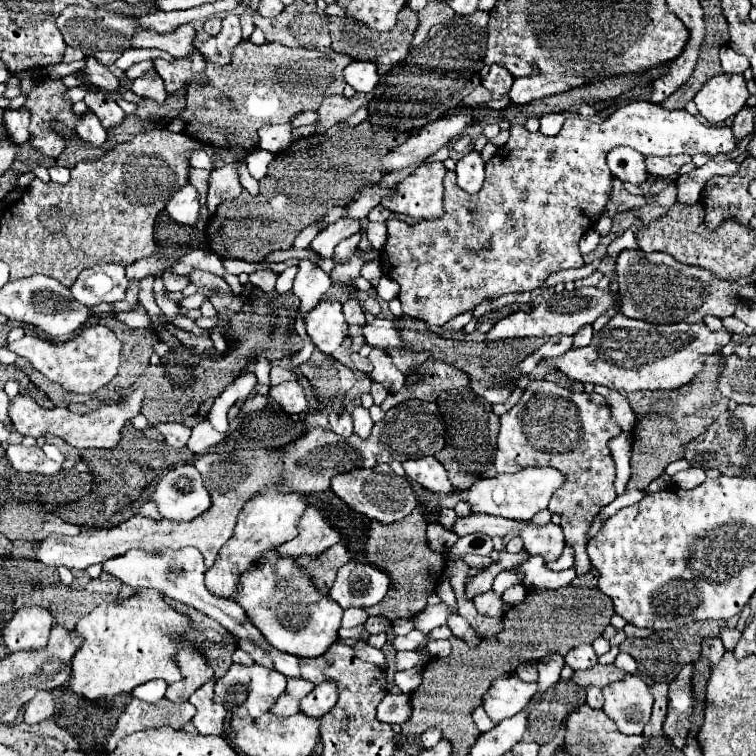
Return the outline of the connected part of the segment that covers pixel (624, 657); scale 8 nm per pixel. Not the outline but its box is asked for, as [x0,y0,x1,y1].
[614,652,637,674]

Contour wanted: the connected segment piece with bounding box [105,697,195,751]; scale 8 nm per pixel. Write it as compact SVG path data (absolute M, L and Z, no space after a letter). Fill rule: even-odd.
M137 697L131 699L125 713L119 717L113 735L107 739L107 751L113 751L121 739L131 733L145 731L151 727L169 725L173 729L183 729L195 715L195 707L189 701L169 701L161 699L157 703L147 703Z

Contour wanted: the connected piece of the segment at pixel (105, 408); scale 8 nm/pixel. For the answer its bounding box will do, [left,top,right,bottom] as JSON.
[9,387,145,449]

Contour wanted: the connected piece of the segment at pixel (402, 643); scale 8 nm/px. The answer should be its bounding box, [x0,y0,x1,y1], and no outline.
[393,629,427,651]

